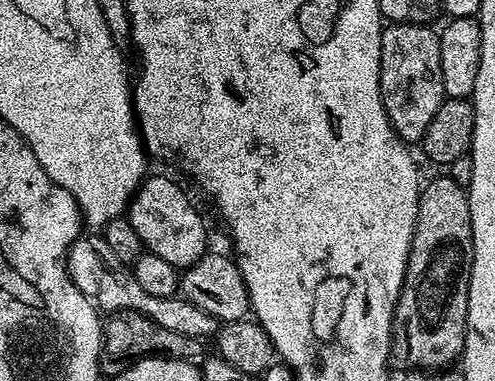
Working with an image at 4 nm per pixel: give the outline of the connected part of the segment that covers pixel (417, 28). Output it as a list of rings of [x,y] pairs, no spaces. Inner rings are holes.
[[[391,22],[380,37],[380,93],[392,129],[407,145],[421,144],[436,109],[448,97],[441,76],[439,32],[425,22]]]

